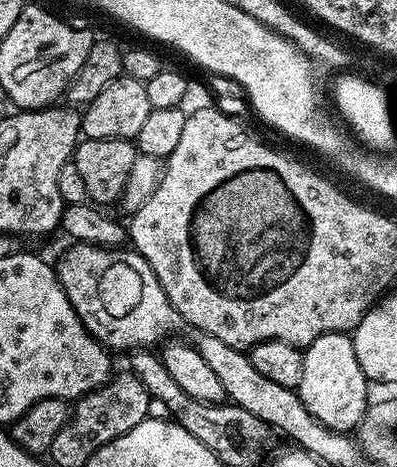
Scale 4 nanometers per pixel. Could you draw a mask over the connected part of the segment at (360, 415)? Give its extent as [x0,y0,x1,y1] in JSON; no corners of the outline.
[298,332,370,433]

